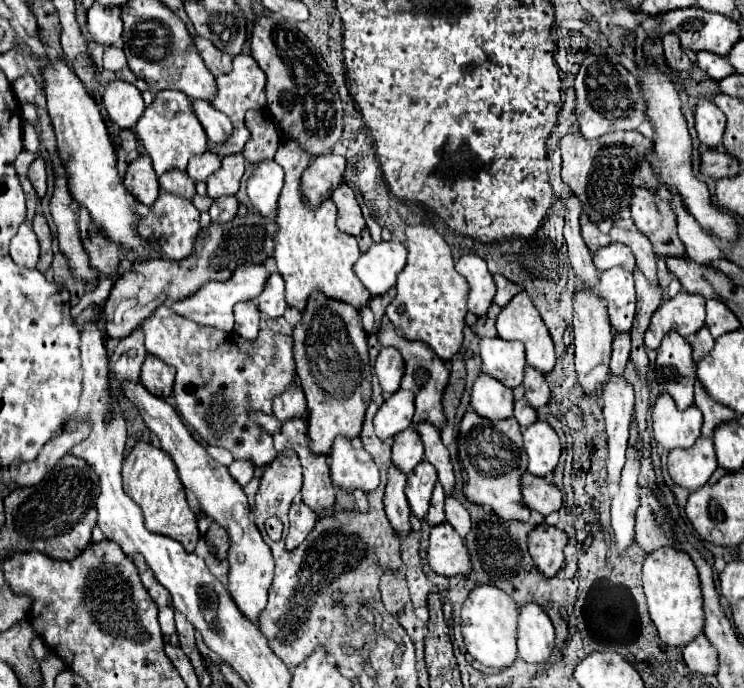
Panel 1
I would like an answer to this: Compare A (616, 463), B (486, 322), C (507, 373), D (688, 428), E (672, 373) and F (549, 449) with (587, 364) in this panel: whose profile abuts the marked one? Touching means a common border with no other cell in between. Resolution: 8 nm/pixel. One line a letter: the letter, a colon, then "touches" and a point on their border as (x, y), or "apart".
A: touches (603, 382)
B: apart
C: apart
D: apart
E: apart
F: apart

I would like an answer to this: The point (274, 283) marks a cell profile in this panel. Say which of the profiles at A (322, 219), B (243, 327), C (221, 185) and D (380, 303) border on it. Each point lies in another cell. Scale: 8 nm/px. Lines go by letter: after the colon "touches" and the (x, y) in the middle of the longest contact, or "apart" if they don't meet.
A: touches (284, 288)
B: touches (258, 308)
C: apart
D: apart

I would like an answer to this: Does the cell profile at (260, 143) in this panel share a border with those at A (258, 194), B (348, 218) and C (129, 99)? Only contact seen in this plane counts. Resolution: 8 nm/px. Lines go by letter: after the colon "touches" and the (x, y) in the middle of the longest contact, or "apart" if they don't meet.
A: touches (263, 160)
B: apart
C: apart

